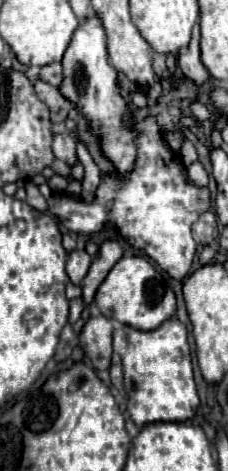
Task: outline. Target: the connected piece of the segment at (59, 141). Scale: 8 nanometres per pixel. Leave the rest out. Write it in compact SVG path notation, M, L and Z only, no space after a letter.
M63 132L63 134L55 134L53 136L53 152L59 160L67 162L67 164L73 164L77 160L77 154L75 154L75 140Z

